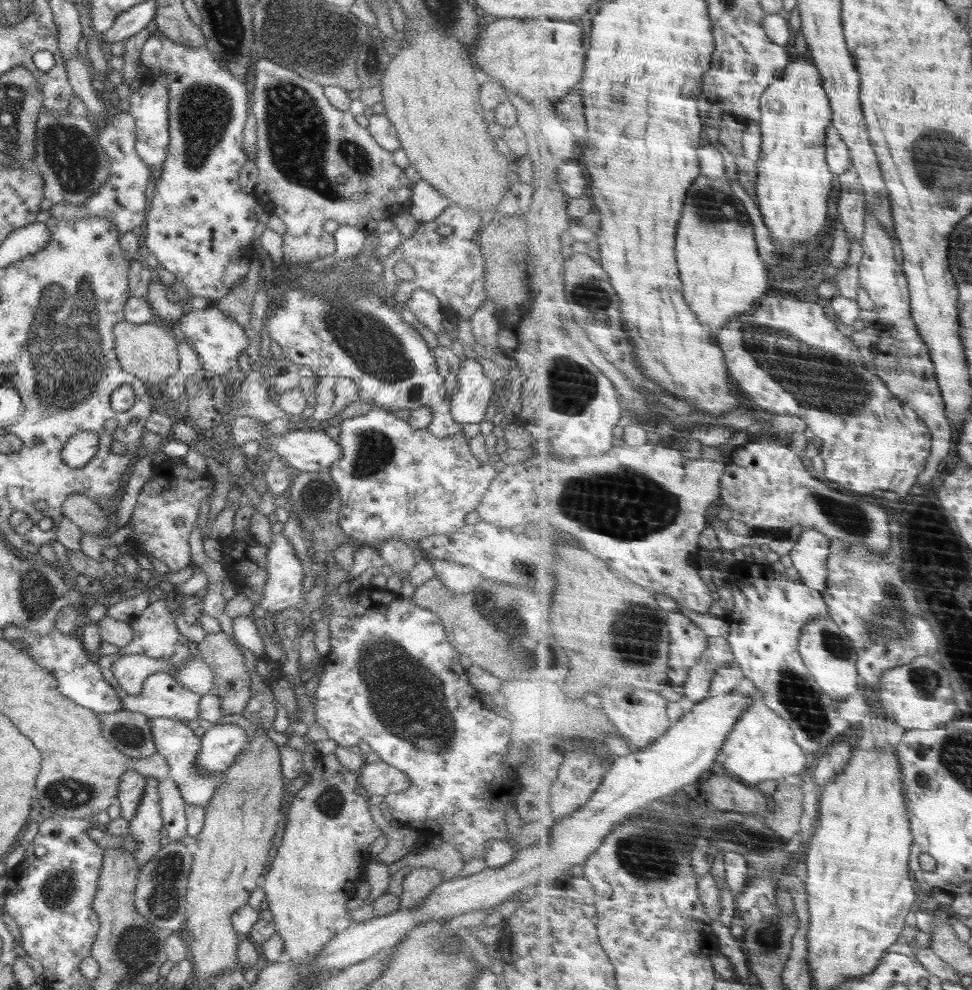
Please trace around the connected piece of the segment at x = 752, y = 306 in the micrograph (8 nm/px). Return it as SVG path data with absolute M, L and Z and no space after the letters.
M702 175L691 186L683 219L679 225L677 250L681 276L685 284L685 296L688 296L688 302L694 312L700 316L704 324L707 324L716 339L719 332L724 330L732 319L756 310L760 301L773 293L770 286L770 270L767 261L760 254L754 221L727 177L713 179Z

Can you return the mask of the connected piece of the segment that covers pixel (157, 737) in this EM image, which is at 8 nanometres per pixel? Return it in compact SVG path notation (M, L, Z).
M149 717L151 733L158 753L168 763L169 772L167 777L179 786L182 798L191 805L201 806L204 810L210 802L214 791L221 785L222 772L203 772L195 758L201 751L201 737L194 735L194 731L178 719Z

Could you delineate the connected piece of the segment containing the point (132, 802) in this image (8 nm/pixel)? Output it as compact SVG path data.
M134 769L126 771L121 776L117 794L117 802L121 808L120 817L125 818L128 822L134 818L145 786L145 778Z

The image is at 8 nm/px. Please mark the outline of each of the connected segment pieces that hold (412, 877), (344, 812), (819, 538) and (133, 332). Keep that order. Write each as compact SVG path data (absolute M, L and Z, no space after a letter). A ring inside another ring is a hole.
M412 867L412 870L402 882L403 892L402 895L399 896L399 909L415 908L415 906L418 906L443 880L442 872L438 869Z
M319 753L306 784L293 796L284 814L282 844L274 848L272 866L265 874L262 888L273 914L276 932L284 940L283 958L294 961L303 969L309 970L336 933L354 924L347 915L350 910L345 907L346 902L354 898L357 885L366 881L366 866L373 857L369 846L382 836L381 828L370 815L367 796L354 793L358 786L359 772L345 769L334 753Z
M806 529L790 554L802 582L820 592L831 589L832 546L828 535L816 529Z
M126 319L113 326L115 350L124 371L137 376L149 390L166 387L166 379L176 374L179 368L178 338L168 326L158 322L134 324Z

